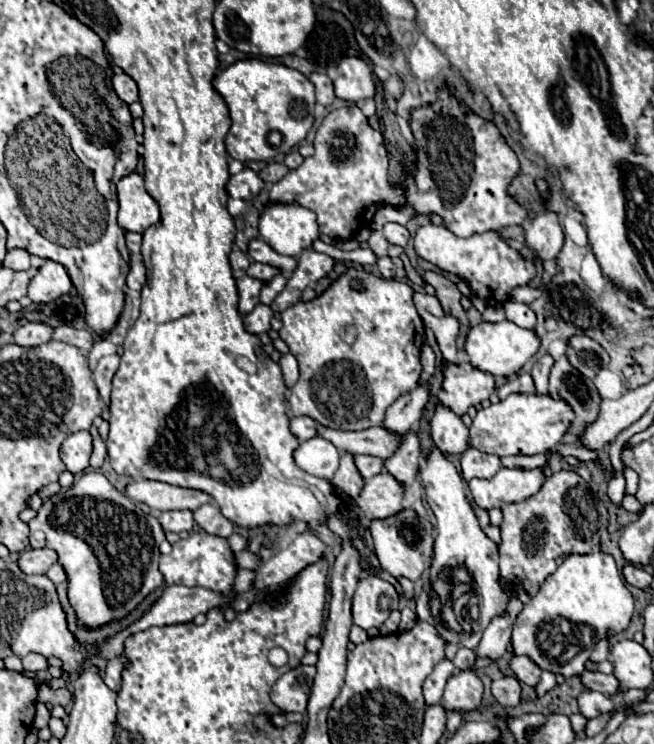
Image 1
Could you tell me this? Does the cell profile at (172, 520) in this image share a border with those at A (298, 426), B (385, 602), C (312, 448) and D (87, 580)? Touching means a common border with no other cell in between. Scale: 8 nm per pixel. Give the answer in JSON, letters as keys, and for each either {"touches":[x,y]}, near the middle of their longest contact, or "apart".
{"A":"apart","B":"apart","C":"apart","D":{"touches":[160,523]}}

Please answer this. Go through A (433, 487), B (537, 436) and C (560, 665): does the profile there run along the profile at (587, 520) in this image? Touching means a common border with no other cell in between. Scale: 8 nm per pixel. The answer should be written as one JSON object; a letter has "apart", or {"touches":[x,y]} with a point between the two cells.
{"A":{"touches":[498,561]},"B":"apart","C":{"touches":[555,570]}}

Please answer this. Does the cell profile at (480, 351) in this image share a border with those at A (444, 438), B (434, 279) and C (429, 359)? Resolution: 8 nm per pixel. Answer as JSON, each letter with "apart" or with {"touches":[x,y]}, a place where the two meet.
{"A":"apart","B":{"touches":[464,344]},"C":"apart"}

